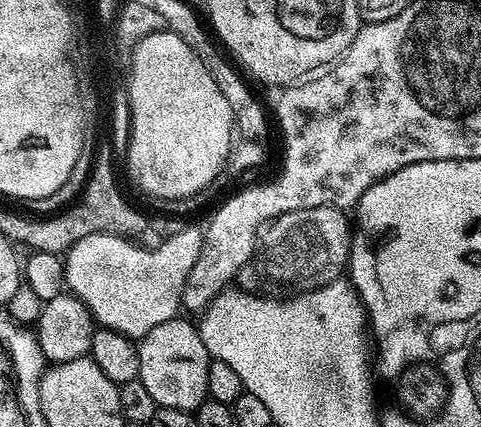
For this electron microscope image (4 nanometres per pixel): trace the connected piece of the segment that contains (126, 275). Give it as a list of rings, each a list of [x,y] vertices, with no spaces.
[[[190,224],[170,235],[158,248],[142,248],[135,241],[123,236],[100,234],[88,235],[74,243],[64,256],[64,279],[71,295],[89,310],[95,323],[103,329],[116,331],[133,340],[141,339],[155,326],[173,320],[181,311],[184,283],[196,264],[203,248],[205,231]]]

